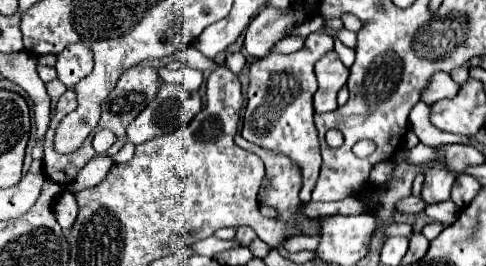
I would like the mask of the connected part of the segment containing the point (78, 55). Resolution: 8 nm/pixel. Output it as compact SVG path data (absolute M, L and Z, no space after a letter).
M82 43L68 45L62 53L58 53L56 71L58 71L58 79L66 87L76 85L80 79L90 75L92 67L94 67L94 55Z

